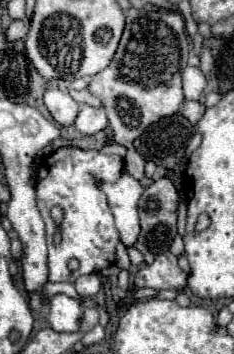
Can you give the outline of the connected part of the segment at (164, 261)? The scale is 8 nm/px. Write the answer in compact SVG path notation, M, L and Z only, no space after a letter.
M171 252L159 254L153 264L145 264L133 278L135 288L155 288L155 290L167 290L167 288L183 288L187 284L187 276L179 268L177 256Z

